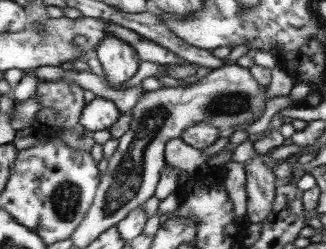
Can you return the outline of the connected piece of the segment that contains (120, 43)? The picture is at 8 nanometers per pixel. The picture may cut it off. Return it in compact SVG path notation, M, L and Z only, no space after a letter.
M107 34L96 50L110 87L124 86L140 73L143 62L140 54L119 36Z

